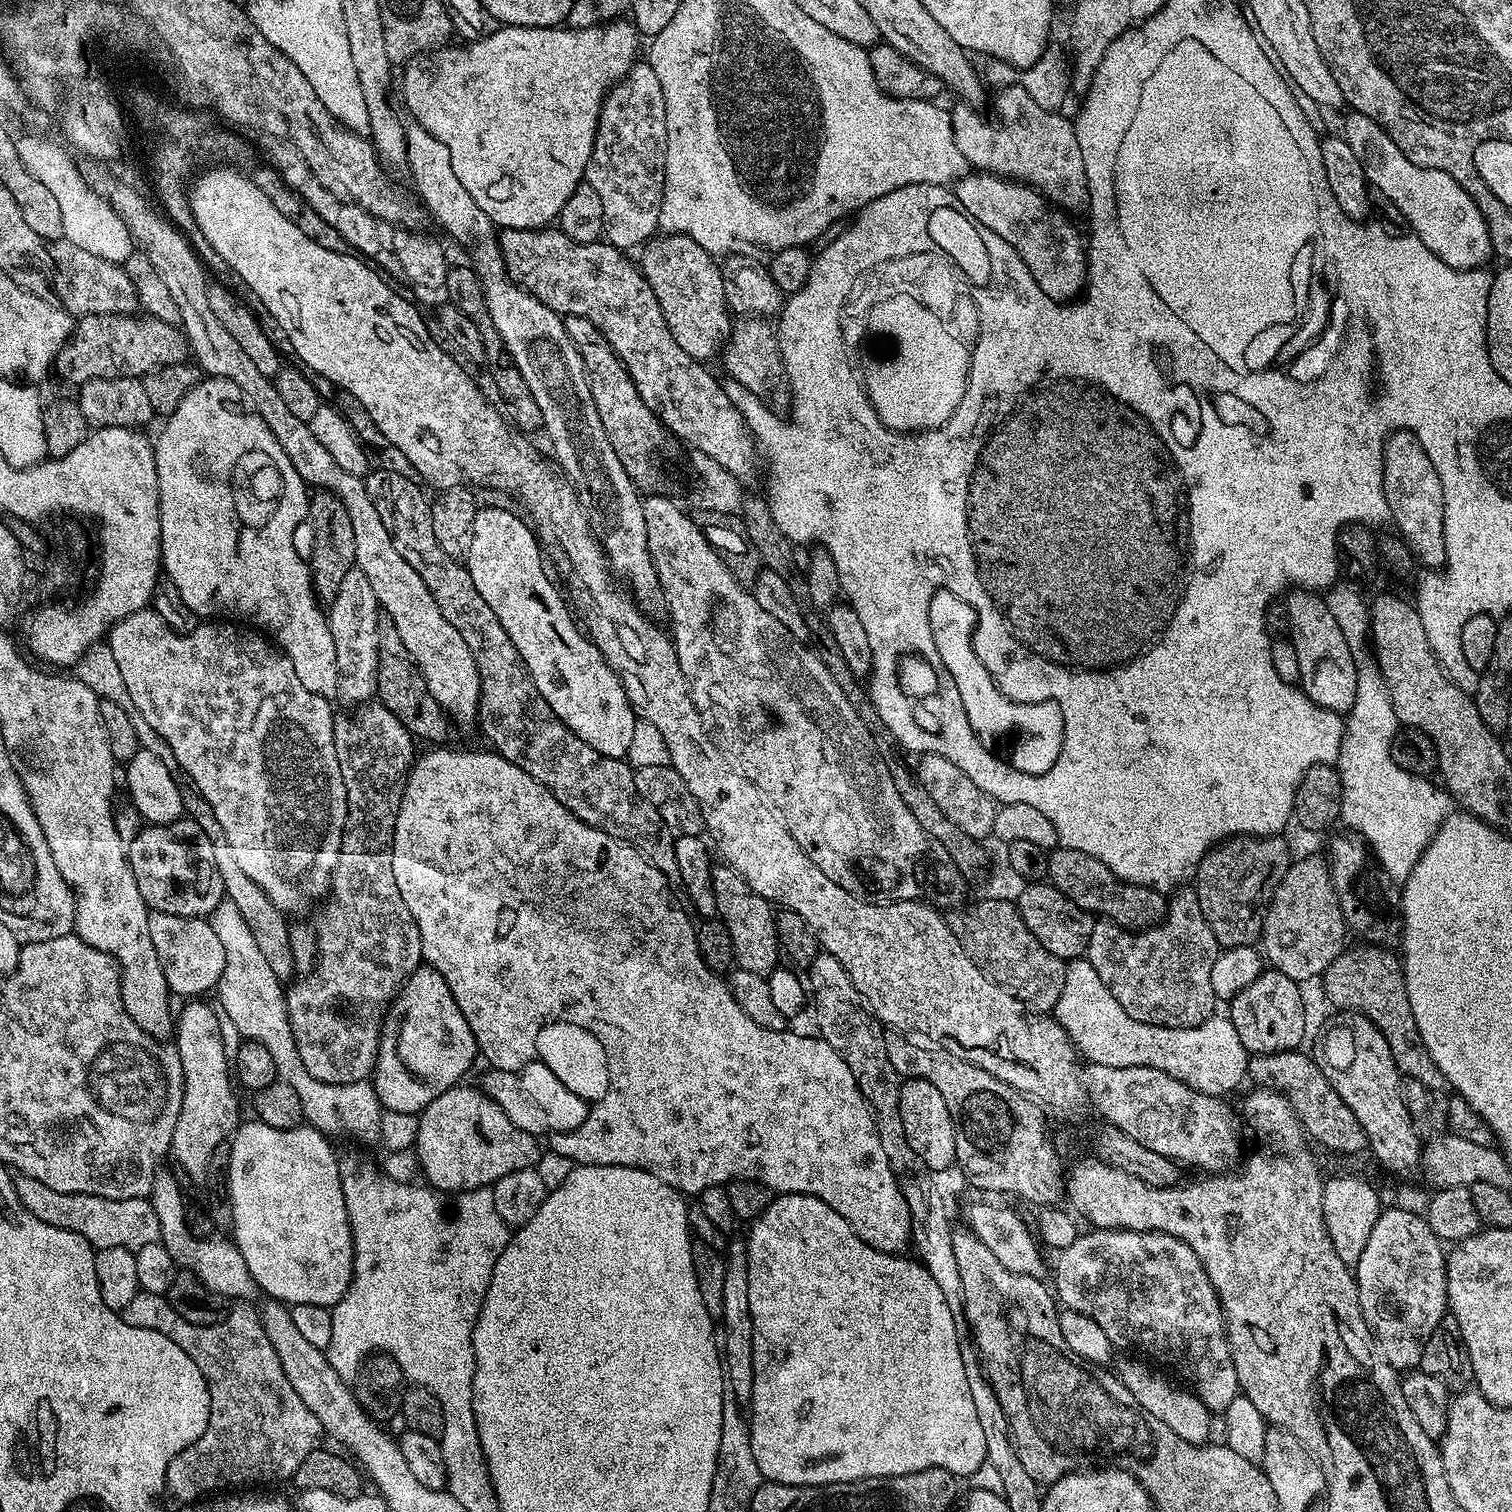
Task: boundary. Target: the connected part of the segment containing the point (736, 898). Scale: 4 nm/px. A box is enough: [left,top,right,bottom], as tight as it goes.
[712,866,782,978]

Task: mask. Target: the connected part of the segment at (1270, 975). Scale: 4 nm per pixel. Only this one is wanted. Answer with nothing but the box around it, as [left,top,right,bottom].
[1226,970,1308,1056]

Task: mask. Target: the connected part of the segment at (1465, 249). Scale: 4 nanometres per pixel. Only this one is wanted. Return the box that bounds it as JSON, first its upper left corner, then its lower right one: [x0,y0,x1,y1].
[1342,111,1494,268]

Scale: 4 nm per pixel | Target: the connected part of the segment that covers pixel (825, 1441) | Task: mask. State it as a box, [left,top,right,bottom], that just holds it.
[746,1192,988,1486]

